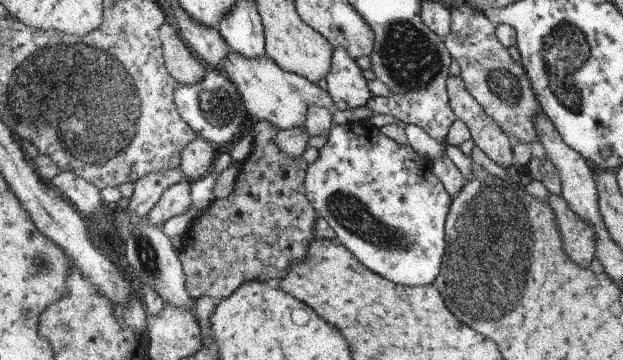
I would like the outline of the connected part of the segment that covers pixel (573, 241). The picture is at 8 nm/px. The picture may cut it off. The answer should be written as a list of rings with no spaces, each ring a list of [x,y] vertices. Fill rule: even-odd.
[[[548,193],[548,204],[554,211],[557,227],[563,238],[564,252],[579,267],[588,268],[597,249],[595,228],[579,217],[560,193]]]

